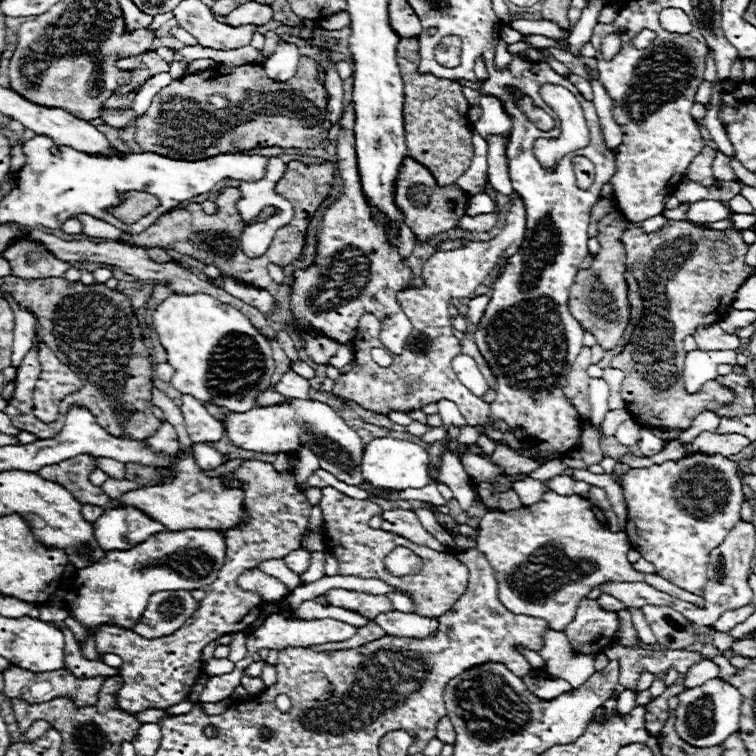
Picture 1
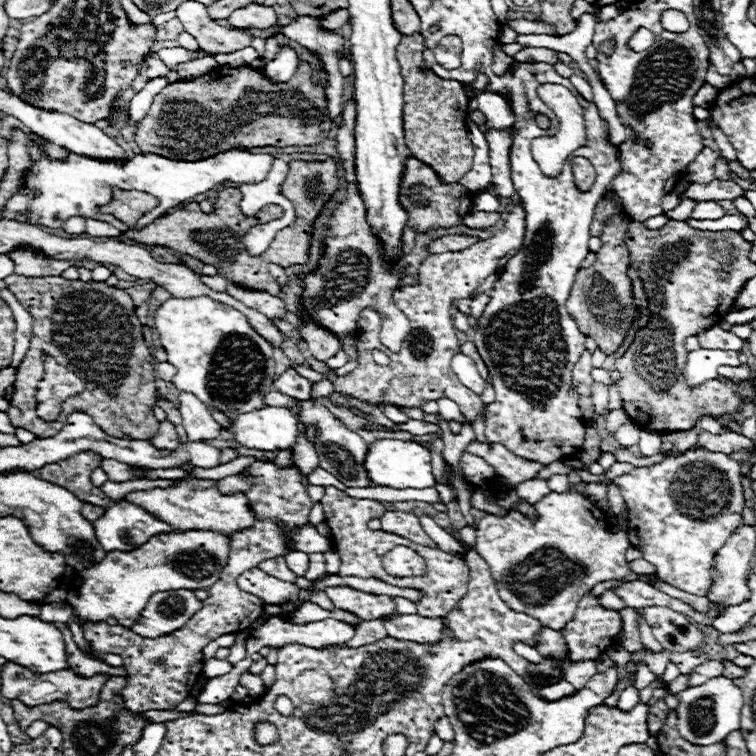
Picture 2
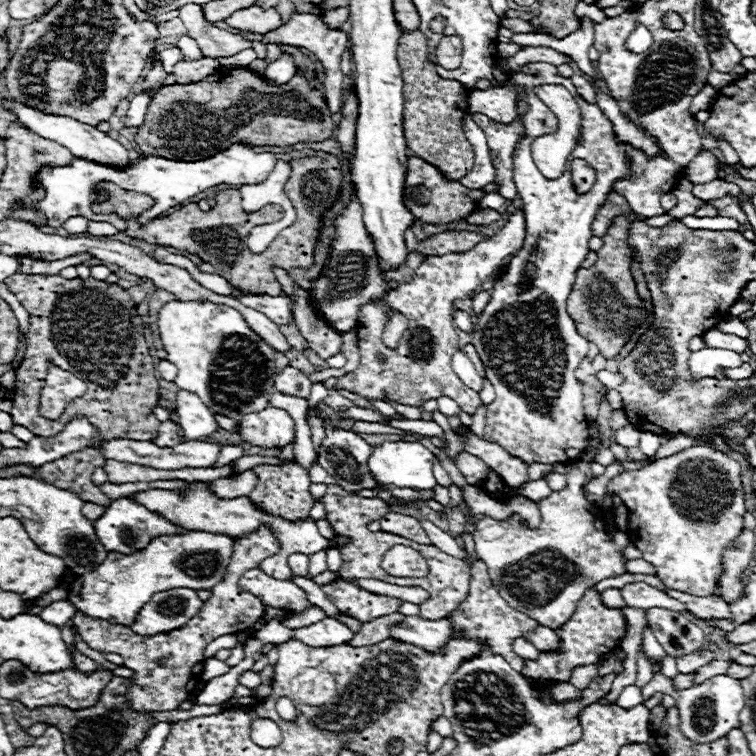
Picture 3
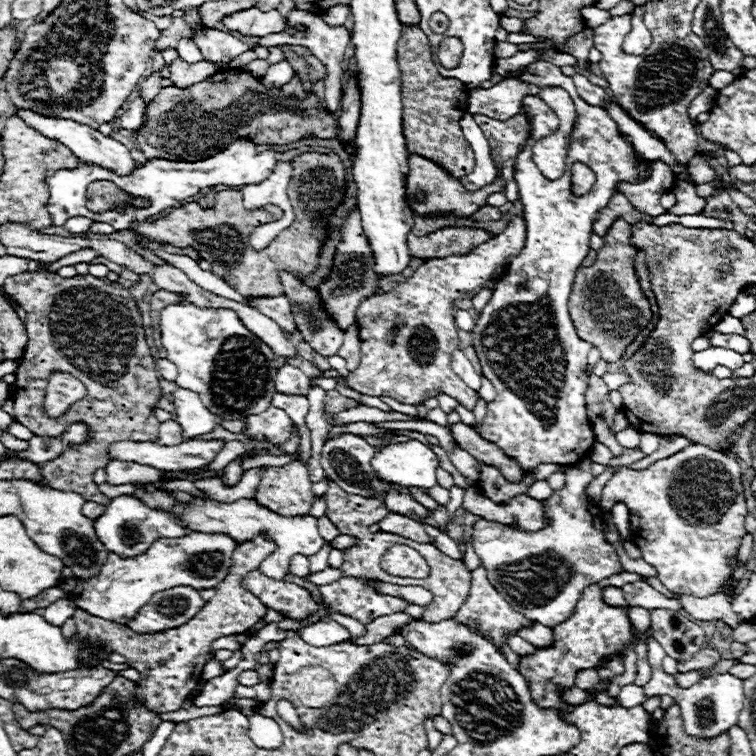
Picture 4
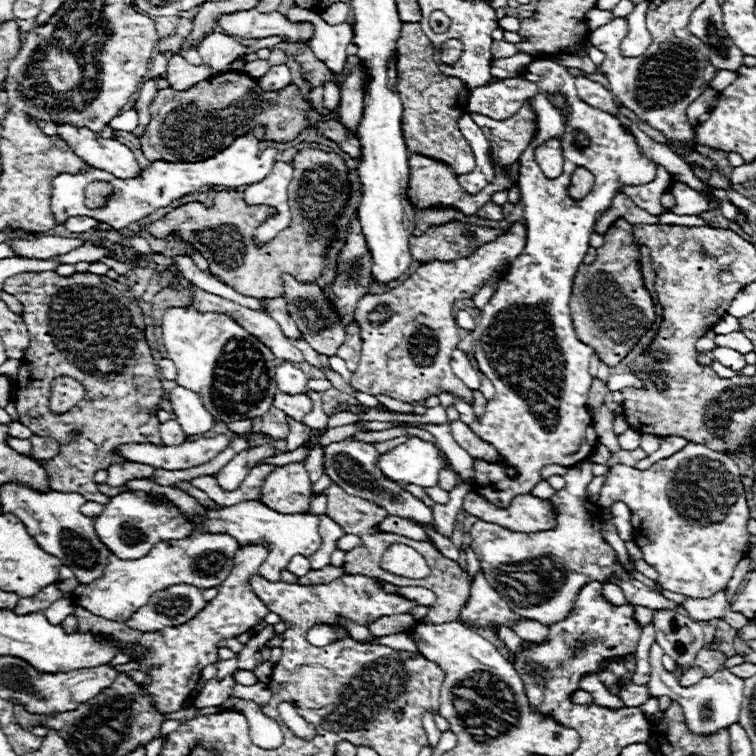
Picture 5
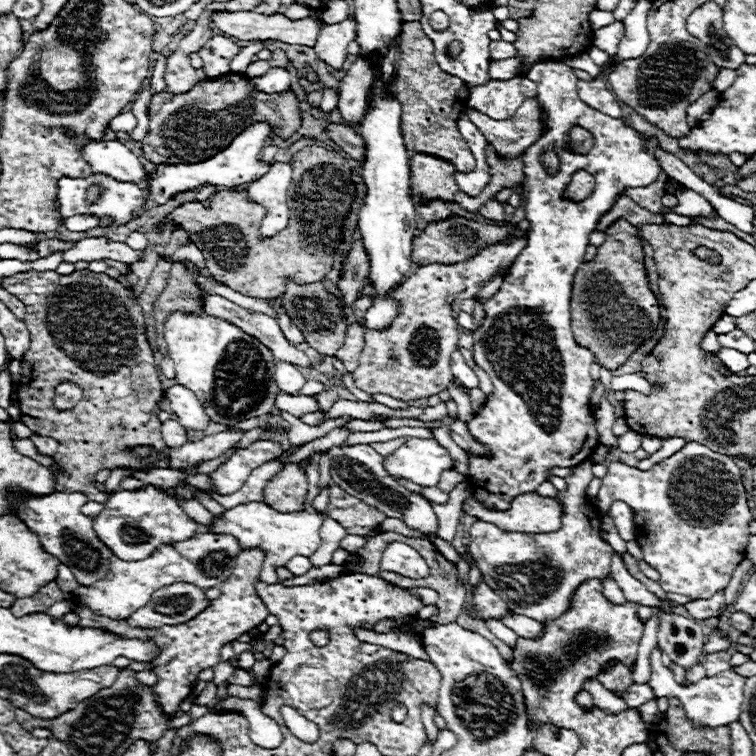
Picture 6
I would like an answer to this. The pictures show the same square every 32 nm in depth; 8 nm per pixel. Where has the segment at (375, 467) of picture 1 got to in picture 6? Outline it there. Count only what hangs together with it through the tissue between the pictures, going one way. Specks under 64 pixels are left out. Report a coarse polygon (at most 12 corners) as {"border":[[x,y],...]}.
{"border":[[408,438],[384,458],[392,478],[436,486],[452,468],[436,440]]}

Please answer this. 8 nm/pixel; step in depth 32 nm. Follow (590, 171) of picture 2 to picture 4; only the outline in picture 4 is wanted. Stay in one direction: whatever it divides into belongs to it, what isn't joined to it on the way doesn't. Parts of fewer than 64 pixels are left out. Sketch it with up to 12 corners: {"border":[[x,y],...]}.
{"border":[[582,162],[572,164],[572,192],[582,196],[594,186],[594,174]]}

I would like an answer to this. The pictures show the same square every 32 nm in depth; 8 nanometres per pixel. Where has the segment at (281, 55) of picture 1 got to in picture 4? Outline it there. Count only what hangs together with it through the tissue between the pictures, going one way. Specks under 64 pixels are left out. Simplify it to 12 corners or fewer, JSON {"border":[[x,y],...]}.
{"border":[[288,60],[272,64],[262,76],[264,86],[280,88],[294,76]]}

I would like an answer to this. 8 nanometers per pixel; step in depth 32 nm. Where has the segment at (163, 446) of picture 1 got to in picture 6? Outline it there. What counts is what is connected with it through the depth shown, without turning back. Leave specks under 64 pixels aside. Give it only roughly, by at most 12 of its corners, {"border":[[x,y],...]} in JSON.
{"border":[[176,420],[162,424],[166,446],[188,442],[186,430]]}

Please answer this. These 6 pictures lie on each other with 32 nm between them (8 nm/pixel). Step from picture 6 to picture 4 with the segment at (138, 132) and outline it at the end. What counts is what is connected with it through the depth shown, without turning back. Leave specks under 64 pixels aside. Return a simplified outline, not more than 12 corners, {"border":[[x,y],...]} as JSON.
{"border":[[154,72],[142,82],[140,94],[146,102],[160,92],[162,72]]}

